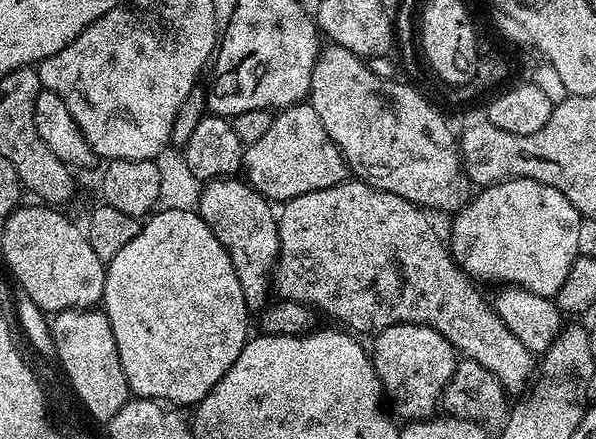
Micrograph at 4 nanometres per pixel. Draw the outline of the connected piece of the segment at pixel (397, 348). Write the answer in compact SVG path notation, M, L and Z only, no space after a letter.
M392 325L376 333L372 341L373 366L381 380L384 400L391 406L392 412L398 418L405 417L406 422L424 421L434 416L438 412L443 391L447 387L459 360L459 354L453 348L452 343L443 335L439 335L439 331L426 325Z

